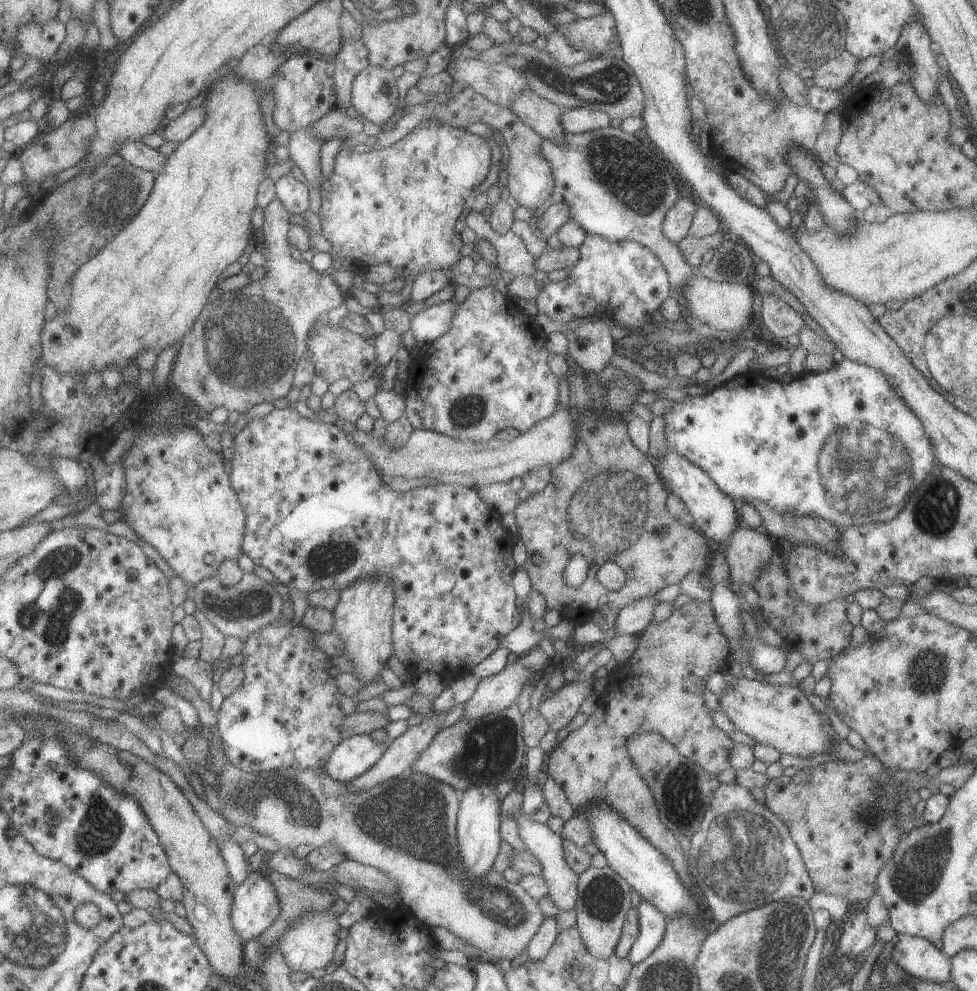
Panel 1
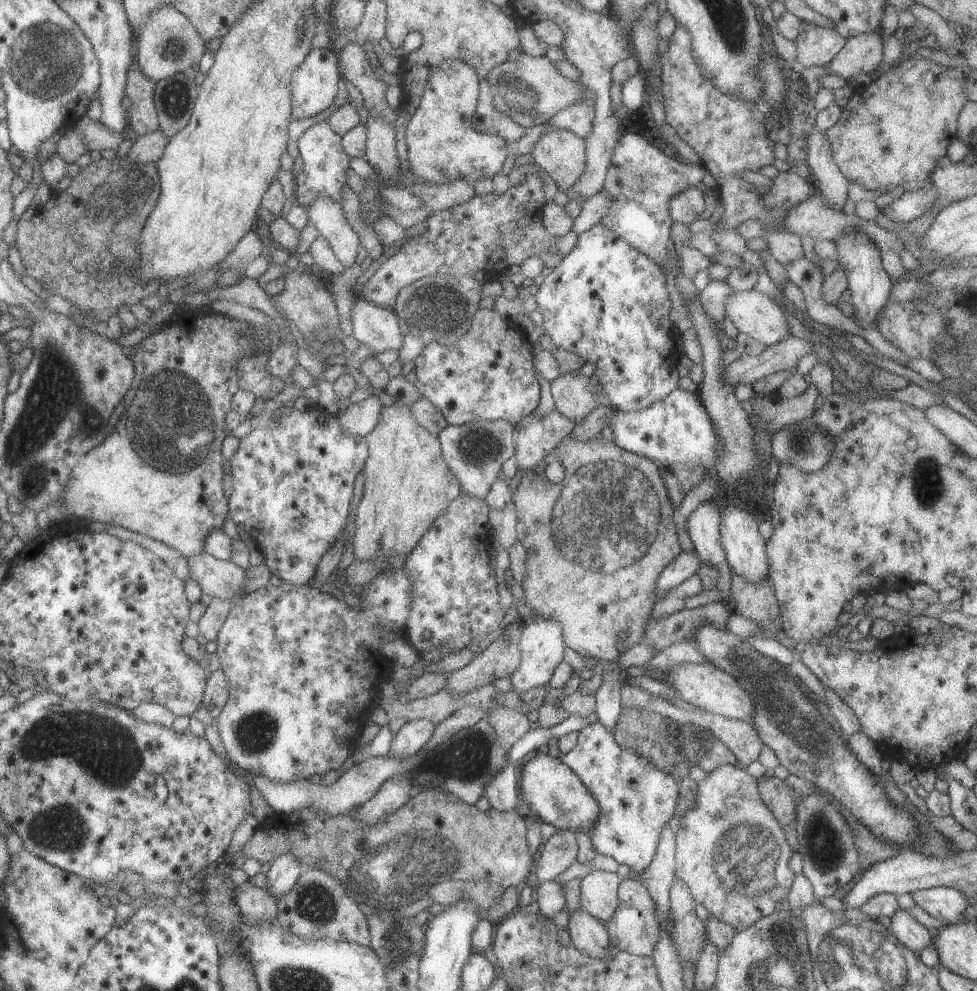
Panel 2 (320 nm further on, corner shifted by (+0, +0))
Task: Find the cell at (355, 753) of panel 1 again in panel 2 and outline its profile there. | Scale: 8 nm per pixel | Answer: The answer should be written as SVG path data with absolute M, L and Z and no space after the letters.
M427 716L406 721L392 737L388 756L398 759L414 755L431 738L435 727Z

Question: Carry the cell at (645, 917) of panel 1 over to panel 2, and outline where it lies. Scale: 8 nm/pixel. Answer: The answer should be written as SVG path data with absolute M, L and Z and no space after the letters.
M597 719L578 730L575 746L567 754L558 756L561 762L575 772L597 803L597 818L587 832L594 852L611 856L617 864L627 864L635 874L645 870L655 854L662 828L673 824L678 799L677 779L664 770L655 768L647 757L627 747L620 747L614 741L612 732Z

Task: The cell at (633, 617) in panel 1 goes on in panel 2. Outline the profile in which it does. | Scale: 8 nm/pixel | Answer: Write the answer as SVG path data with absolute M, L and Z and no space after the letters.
M679 551L655 581L656 598L697 572L701 564L695 551Z

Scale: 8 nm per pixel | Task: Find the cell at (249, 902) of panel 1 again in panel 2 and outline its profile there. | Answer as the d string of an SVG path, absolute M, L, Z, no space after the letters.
M283 853L270 862L270 868L265 873L267 889L277 900L284 895L297 882L297 877L302 872L302 865L292 854Z

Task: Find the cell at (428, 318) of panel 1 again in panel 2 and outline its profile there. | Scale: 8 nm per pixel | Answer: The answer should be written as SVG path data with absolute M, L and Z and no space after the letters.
M357 297L350 310L352 337L372 355L384 350L398 350L402 345L402 336L397 324L397 315L386 307L370 303Z

